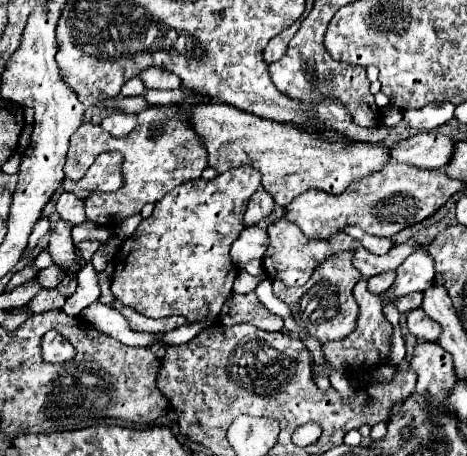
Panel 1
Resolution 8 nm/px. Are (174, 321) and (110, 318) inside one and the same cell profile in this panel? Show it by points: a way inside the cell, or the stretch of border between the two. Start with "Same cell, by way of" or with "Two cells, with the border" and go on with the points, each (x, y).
Two cells, with the border (111, 305), (113, 308), (116, 308), (127, 319), (129, 326), (133, 330), (135, 330), (135, 332), (152, 333)

